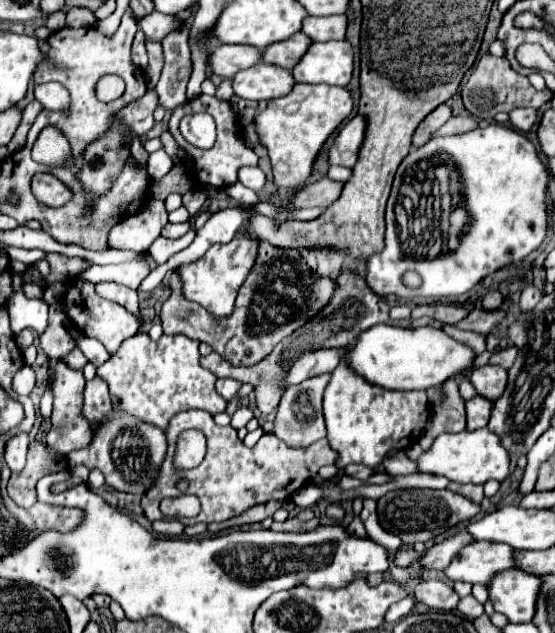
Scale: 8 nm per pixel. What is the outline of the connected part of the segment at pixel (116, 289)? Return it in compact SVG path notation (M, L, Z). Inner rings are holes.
M100 282L96 284L95 290L98 295L122 304L130 314L136 316L138 326L142 328L142 314L140 314L140 306L138 306L138 294L130 288L116 284L115 282Z

